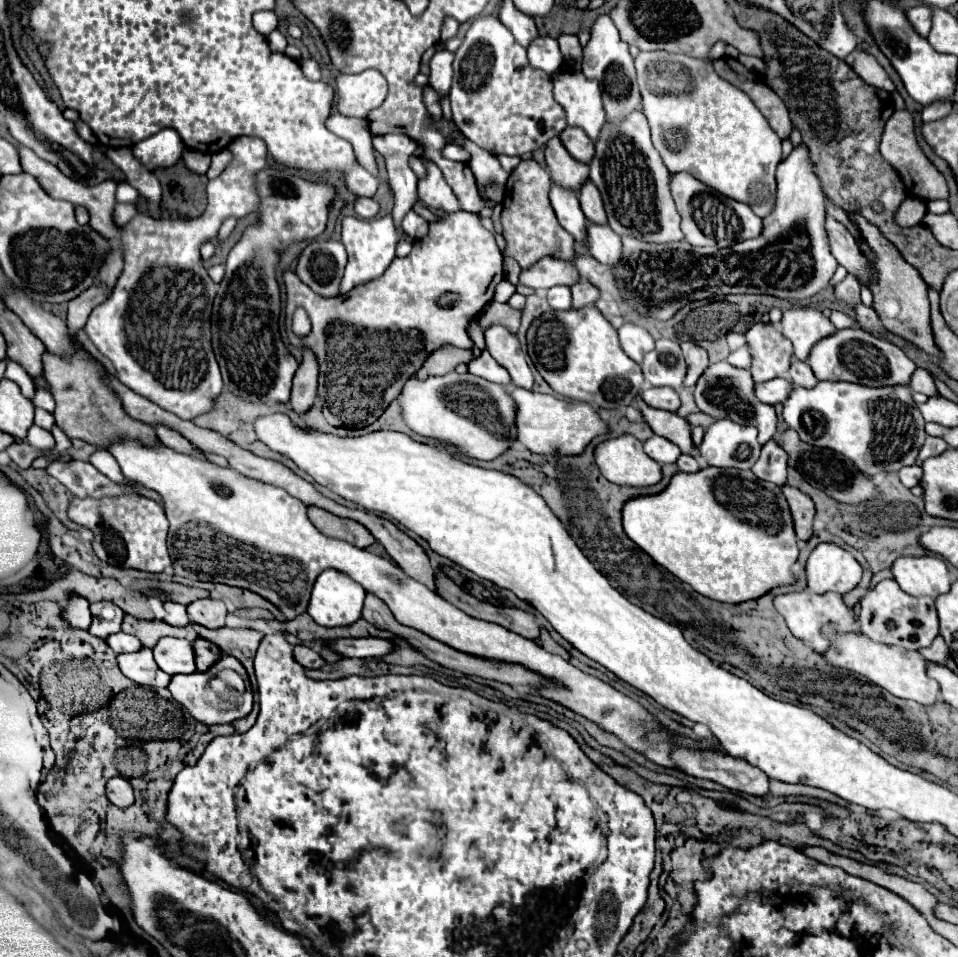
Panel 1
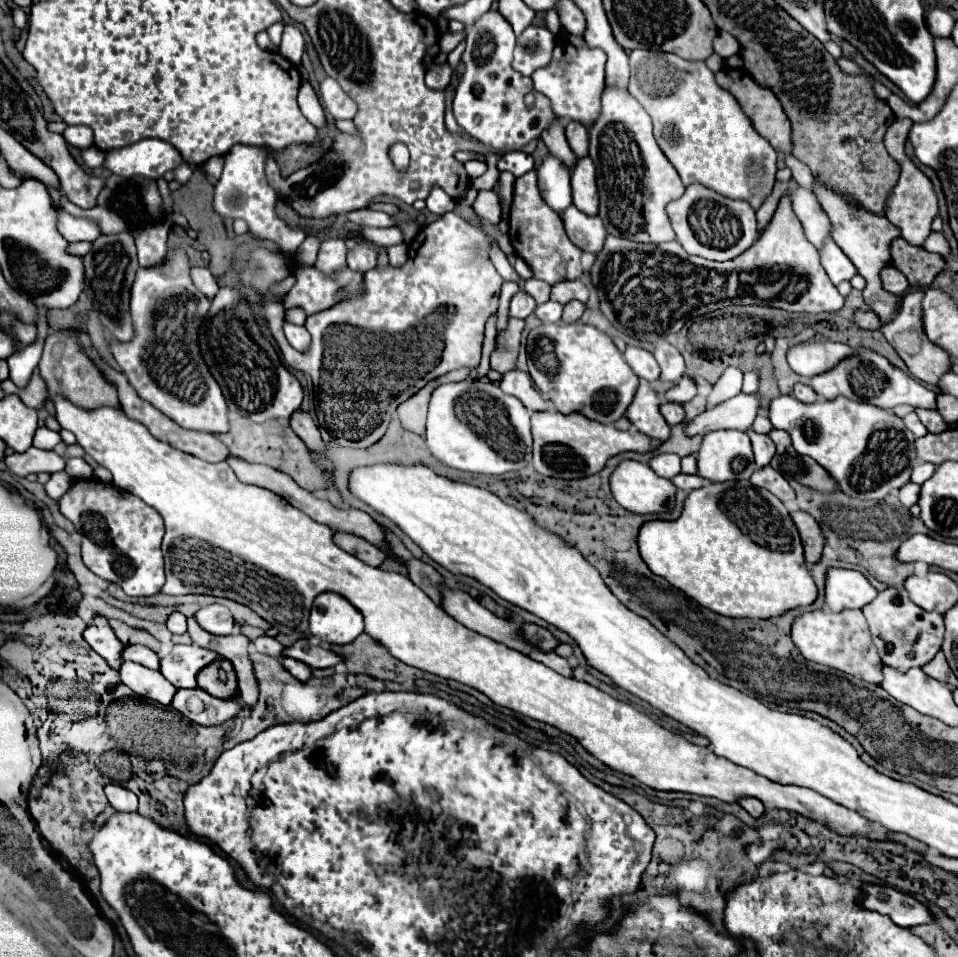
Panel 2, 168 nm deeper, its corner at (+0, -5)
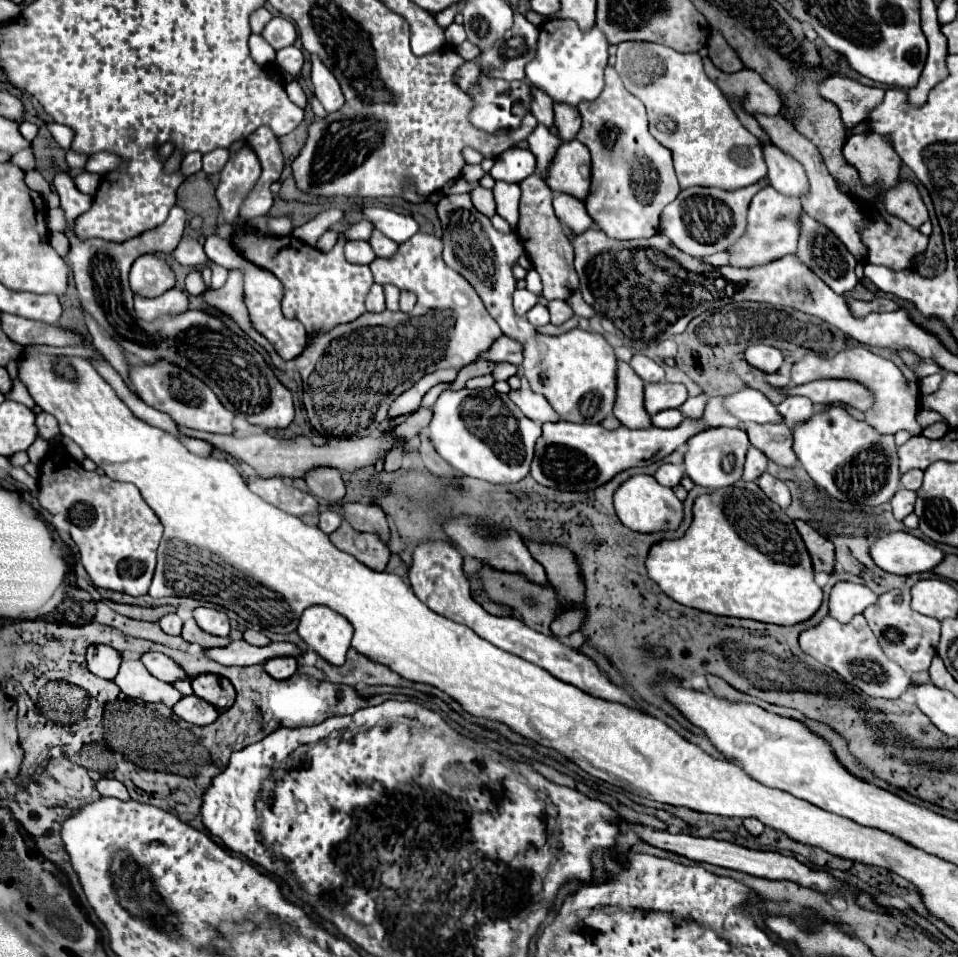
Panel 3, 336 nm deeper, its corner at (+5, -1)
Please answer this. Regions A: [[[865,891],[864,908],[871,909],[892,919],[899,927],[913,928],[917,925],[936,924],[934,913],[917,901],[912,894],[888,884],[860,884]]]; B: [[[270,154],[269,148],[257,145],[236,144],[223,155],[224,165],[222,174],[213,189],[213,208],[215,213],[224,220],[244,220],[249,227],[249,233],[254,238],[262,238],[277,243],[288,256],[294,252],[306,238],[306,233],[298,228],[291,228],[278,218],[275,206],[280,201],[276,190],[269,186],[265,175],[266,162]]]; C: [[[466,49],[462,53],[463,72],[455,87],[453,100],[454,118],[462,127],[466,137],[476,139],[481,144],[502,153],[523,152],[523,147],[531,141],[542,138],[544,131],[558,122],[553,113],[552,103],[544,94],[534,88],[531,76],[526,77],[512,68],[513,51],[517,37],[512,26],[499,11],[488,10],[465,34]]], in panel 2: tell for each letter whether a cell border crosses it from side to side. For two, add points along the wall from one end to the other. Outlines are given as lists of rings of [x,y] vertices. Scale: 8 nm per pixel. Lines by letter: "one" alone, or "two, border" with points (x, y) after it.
A: one
B: one
C: one

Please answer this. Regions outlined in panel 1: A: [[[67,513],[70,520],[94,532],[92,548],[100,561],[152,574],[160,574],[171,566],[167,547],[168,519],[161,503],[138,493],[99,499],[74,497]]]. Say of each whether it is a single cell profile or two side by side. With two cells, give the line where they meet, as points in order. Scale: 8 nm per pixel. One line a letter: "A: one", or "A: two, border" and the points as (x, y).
A: one

